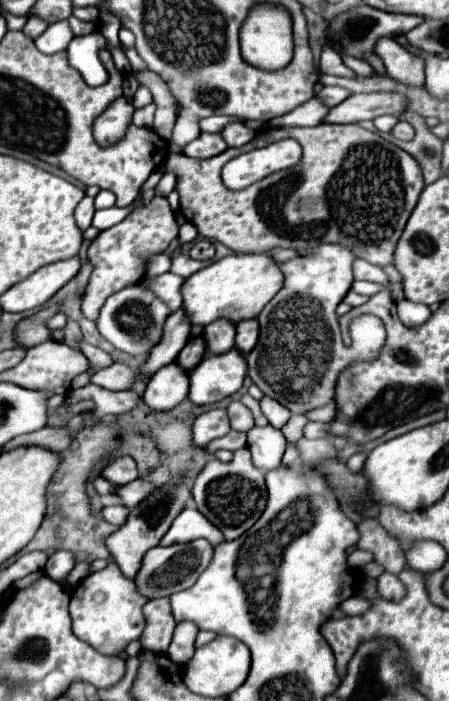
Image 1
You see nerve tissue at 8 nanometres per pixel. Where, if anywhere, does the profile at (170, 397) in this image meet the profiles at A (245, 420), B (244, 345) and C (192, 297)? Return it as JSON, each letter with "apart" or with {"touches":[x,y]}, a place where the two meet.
{"A":"apart","B":"apart","C":"apart"}

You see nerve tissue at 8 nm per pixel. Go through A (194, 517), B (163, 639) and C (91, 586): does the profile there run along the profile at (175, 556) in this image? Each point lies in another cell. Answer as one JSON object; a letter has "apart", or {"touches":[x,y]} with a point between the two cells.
{"A":{"touches":[189,541]},"B":{"touches":[159,597]},"C":{"touches":[139,591]}}

